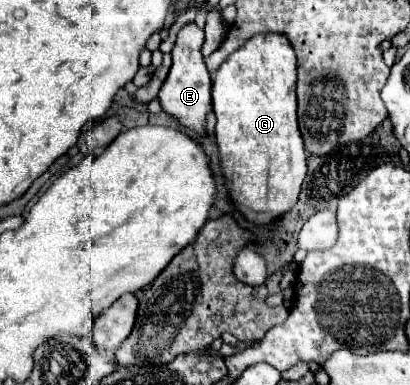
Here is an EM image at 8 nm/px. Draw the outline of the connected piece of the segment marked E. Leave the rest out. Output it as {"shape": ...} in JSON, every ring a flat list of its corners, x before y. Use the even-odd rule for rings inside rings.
{"shape":[[195,22,185,24,179,30,177,42,171,50,173,66,169,70,167,80,163,82,163,86,159,90,159,102,161,102,163,110,167,114,175,116,183,126,193,128,195,132,205,130,205,116,211,110,211,74,205,66,201,46,203,46,203,30]]}

